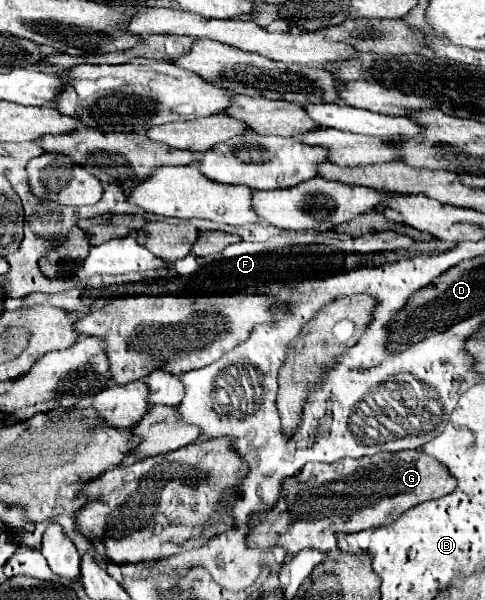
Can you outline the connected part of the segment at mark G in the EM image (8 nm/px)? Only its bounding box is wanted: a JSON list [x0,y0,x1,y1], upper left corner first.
[247,449,457,553]

